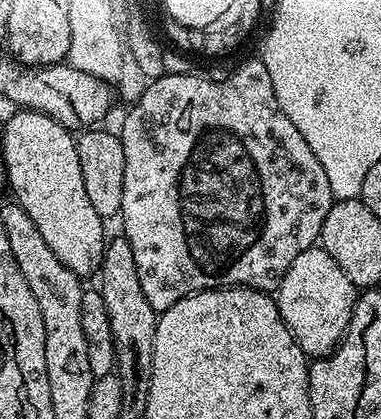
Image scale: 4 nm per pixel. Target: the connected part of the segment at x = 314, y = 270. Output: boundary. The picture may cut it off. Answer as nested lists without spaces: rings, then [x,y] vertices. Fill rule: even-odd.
[[[321,248],[301,252],[289,272],[285,272],[277,291],[283,323],[308,356],[326,356],[342,342],[351,323],[356,297],[357,288],[349,276],[345,276],[345,272],[337,268],[337,260]]]

